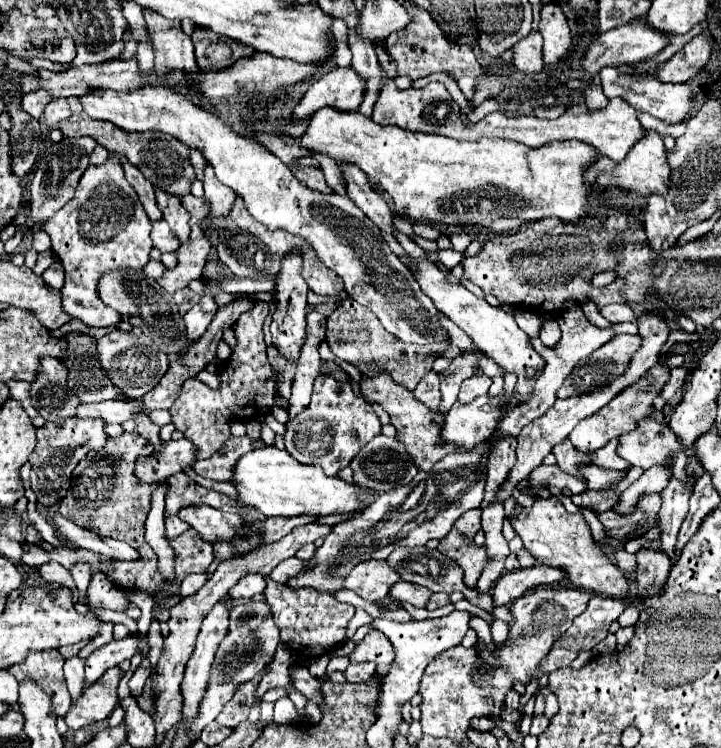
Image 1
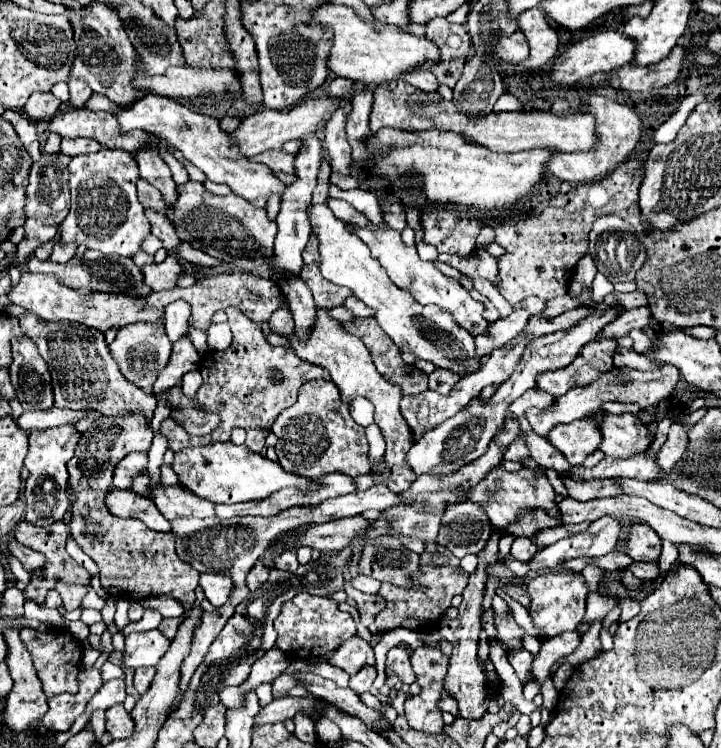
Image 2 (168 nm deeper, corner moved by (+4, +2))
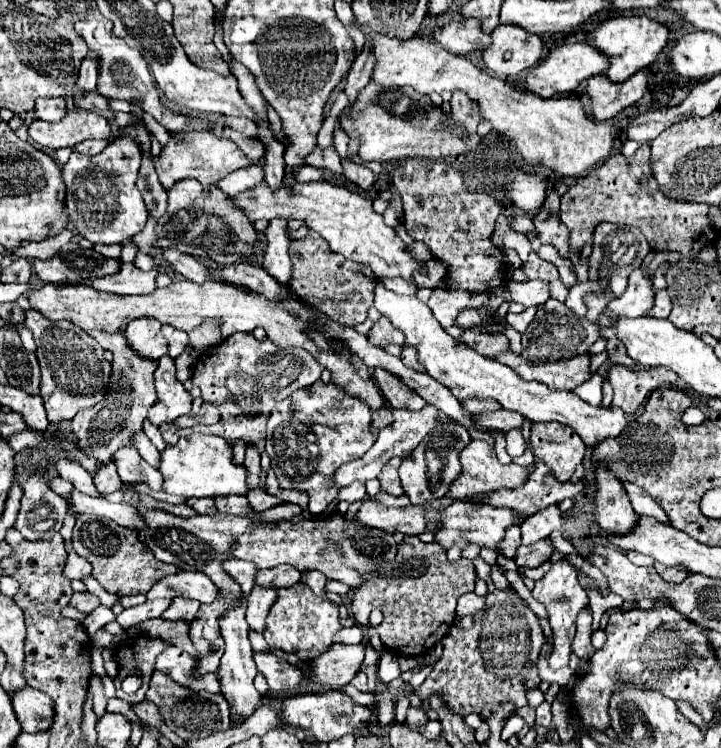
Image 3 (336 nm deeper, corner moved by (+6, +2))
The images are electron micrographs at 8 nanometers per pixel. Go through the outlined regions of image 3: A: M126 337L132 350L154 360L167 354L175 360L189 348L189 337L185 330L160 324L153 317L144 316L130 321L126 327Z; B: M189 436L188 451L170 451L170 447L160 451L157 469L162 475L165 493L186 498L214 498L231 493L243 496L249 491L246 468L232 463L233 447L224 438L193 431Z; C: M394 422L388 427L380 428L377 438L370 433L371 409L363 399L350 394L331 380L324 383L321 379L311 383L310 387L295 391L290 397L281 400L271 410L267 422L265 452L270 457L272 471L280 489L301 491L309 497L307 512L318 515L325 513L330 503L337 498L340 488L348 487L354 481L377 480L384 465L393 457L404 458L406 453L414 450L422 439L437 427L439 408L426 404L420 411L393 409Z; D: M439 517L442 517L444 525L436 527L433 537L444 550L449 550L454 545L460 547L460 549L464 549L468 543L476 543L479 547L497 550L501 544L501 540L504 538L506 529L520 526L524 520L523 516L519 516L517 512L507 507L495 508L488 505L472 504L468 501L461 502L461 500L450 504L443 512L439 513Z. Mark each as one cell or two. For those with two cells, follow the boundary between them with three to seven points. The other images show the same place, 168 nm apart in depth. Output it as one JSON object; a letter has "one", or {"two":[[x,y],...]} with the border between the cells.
{"A":{"two":[[163,325],[160,329],[166,341],[168,353]]},"B":"one","C":{"two":[[377,438],[361,456],[343,463],[334,472],[332,480],[339,488]]},"D":"one"}

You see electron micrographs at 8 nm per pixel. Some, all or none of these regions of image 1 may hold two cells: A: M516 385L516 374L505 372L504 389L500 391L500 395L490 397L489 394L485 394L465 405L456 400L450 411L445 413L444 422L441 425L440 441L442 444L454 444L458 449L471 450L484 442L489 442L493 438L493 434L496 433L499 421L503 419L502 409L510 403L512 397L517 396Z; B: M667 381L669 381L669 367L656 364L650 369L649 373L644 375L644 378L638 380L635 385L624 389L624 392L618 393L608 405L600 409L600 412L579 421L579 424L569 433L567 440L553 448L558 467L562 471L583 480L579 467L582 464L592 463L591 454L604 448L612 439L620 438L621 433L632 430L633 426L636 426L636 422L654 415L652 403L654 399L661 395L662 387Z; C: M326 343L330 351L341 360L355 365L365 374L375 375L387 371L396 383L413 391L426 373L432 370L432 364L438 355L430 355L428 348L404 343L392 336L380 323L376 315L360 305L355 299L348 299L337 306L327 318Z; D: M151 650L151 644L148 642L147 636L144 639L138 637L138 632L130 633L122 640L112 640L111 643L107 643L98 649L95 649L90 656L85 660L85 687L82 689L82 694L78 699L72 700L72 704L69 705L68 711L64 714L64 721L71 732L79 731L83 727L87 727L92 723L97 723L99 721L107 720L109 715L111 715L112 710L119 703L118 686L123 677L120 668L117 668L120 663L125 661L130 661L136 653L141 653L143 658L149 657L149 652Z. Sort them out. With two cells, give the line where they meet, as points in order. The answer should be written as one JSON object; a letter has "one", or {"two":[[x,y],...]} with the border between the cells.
{"A":"one","B":{"two":[[568,439],[577,451],[590,454]]},"C":"one","D":{"two":[[116,667],[108,668],[95,680],[85,685]]}}

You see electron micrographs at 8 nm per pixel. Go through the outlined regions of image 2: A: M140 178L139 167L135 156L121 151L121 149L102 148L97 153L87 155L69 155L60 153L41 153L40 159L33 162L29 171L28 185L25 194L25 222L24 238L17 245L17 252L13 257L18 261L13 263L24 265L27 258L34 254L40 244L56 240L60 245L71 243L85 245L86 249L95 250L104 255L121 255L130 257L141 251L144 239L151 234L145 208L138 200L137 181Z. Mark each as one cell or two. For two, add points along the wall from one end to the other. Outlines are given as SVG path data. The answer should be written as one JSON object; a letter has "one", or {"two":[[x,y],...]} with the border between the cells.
{"A":{"two":[[72,157],[67,165],[70,202],[67,214],[59,223],[56,239]]}}

